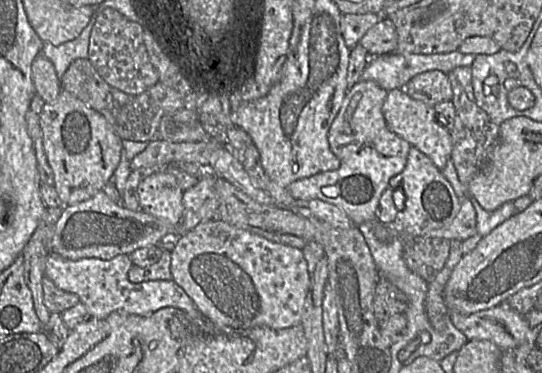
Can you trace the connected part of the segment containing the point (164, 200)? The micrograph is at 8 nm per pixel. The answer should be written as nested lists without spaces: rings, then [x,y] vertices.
[[[169,173],[150,175],[137,187],[141,211],[171,224],[180,224],[184,216],[183,192]]]

